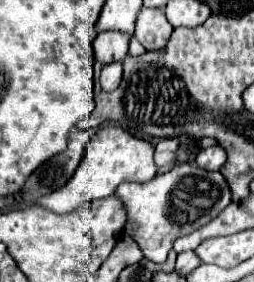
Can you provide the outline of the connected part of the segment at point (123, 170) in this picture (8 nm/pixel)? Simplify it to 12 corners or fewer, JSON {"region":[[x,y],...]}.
{"region":[[120,126],[90,138],[76,174],[36,204],[64,214],[156,176],[154,146]]}

